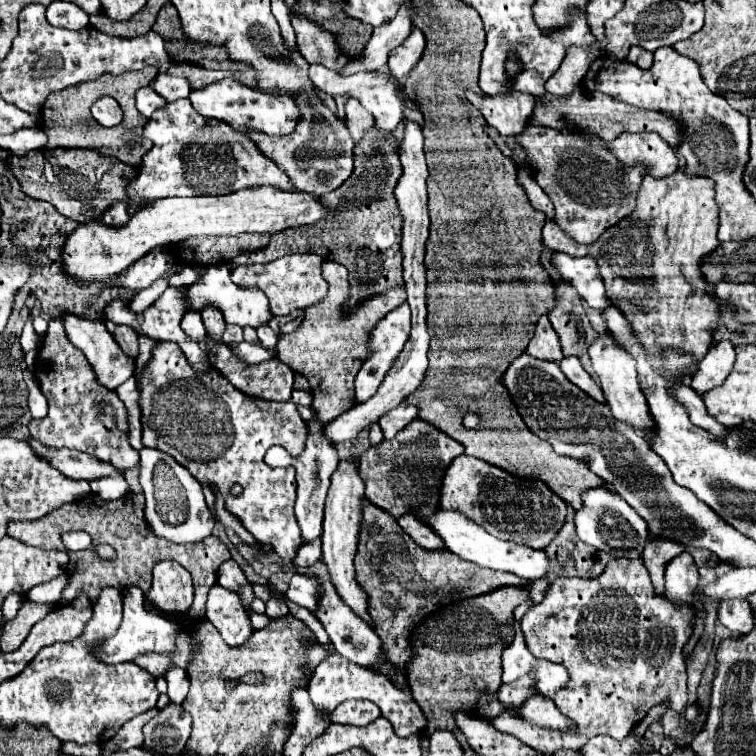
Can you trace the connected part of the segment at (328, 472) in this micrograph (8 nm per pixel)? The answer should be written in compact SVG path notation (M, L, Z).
M302 406L298 408L302 420L306 422L308 434L314 434L318 438L306 438L306 446L302 450L300 456L292 458L290 464L296 468L296 518L298 518L298 526L302 530L302 538L306 542L312 542L314 538L318 538L322 534L322 506L326 502L326 492L330 488L330 476L334 474L336 466L338 466L338 452L334 448L332 442L326 442L326 438L322 438L322 422L318 420L318 416L314 414L314 410L310 406Z

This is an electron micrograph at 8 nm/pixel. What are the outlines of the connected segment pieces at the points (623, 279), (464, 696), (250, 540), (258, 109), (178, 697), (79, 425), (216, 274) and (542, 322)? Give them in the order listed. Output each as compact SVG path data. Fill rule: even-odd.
M520 168L518 180L522 182L530 204L546 214L542 232L544 244L570 256L592 256L600 264L610 302L632 322L638 342L646 346L652 364L664 376L668 376L668 370L660 356L660 348L682 348L692 354L694 360L706 356L714 338L712 328L718 322L718 304L716 298L706 294L706 288L712 286L700 274L700 258L720 244L716 238L718 206L714 200L714 182L710 182L710 178L690 176L684 168L678 168L666 178L650 178L650 174L644 174L636 210L614 228L608 228L602 238L590 246L574 242L574 238L558 228L552 202L534 182L530 172Z
M504 586L490 594L462 600L450 610L436 612L412 632L410 640L412 640L414 658L408 666L408 682L410 682L414 698L422 706L424 714L428 716L428 728L426 728L428 736L432 734L432 730L438 730L438 728L446 728L458 734L460 730L458 730L458 724L454 722L454 714L462 712L466 716L474 716L474 712L478 712L480 692L498 692L502 684L500 682L500 672L502 672L500 656L502 656L502 650L510 646L510 642L514 640L514 622L516 622L514 610L520 604L530 604L528 590Z
M216 494L216 516L218 516L218 520L222 522L222 526L226 526L226 528L232 528L246 544L250 544L250 546L254 546L256 544L256 540L254 540L254 536L242 526L242 522L234 516L234 514L230 514L226 508L224 508L224 502L222 502L222 496L218 496Z
M222 78L214 84L208 84L200 90L192 90L188 100L192 102L194 110L206 118L222 120L246 138L250 138L250 130L260 130L270 136L286 136L294 132L294 126L298 124L298 106L292 96L272 96L258 92L246 84L242 84L236 78Z
M172 668L170 672L166 672L164 676L168 680L168 696L172 702L182 704L186 698L186 690L188 690L188 678L186 672L180 668Z
M50 320L44 344L34 364L34 376L42 394L48 400L50 412L44 420L32 420L32 438L52 448L72 448L90 454L102 462L110 462L120 472L138 466L140 454L128 444L126 410L116 392L106 390L94 378L92 366L86 362L82 350L78 350L64 332L62 320Z
M212 264L206 268L206 272L194 282L190 284L186 290L178 290L178 288L172 288L168 286L164 290L164 294L152 304L148 306L142 314L134 314L130 310L130 306L126 306L122 300L112 300L108 306L106 306L106 318L114 324L124 324L124 326L130 326L134 328L134 332L138 336L146 336L146 338L154 338L154 340L174 340L176 344L180 344L182 352L186 354L186 358L192 362L192 366L196 368L202 368L204 372L204 366L210 366L208 362L208 354L202 352L198 348L198 344L194 340L190 340L182 328L180 328L180 320L182 320L182 314L186 310L204 310L206 306L210 308L216 308L222 312L224 320L228 324L236 324L236 326L252 326L252 328L258 328L260 324L268 324L272 314L268 310L268 300L266 296L262 294L262 290L258 288L240 288L236 286L232 280L230 280L230 270L228 266L224 264Z
M542 316L542 318L538 320L534 338L532 338L530 344L528 344L526 354L530 354L532 358L538 358L538 360L548 360L548 362L560 362L560 360L562 360L558 334L556 334L554 328L550 326L548 316Z

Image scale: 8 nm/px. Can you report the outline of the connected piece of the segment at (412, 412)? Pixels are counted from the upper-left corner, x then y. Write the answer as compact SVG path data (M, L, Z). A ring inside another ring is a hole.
M404 400L394 410L384 414L378 420L378 426L380 426L384 438L388 440L388 438L394 438L402 428L406 428L410 424L410 420L416 420L416 418L418 418L418 406L412 406Z

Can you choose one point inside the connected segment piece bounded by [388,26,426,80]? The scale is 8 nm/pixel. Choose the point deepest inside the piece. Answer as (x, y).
(405, 57)

